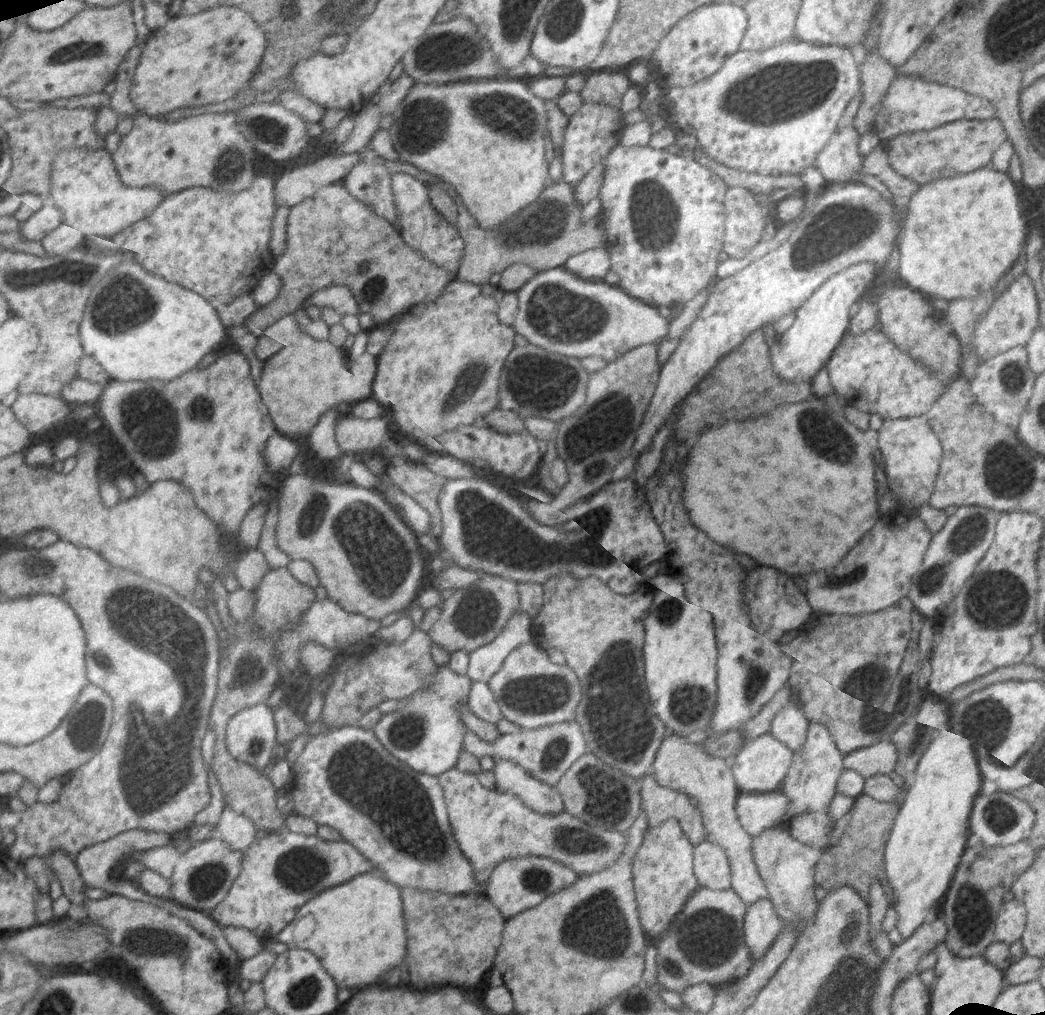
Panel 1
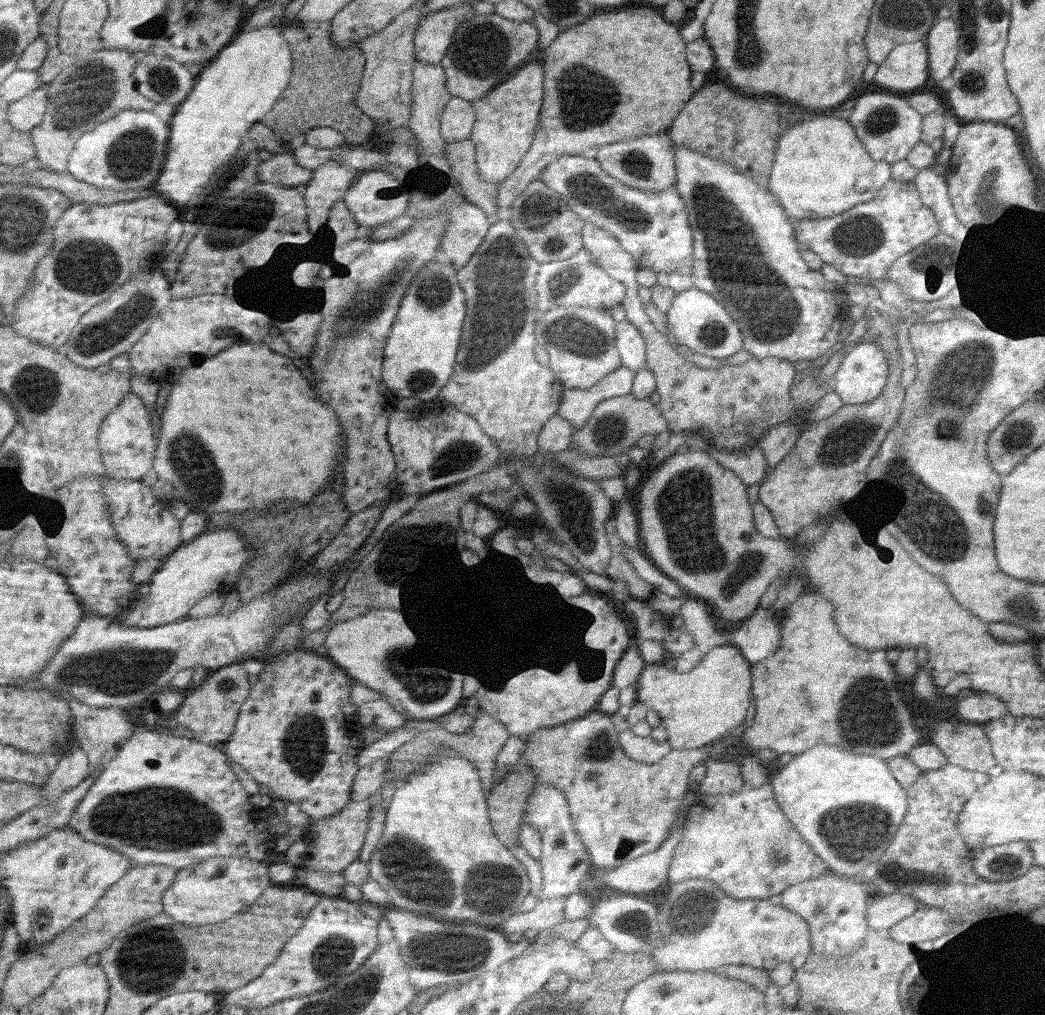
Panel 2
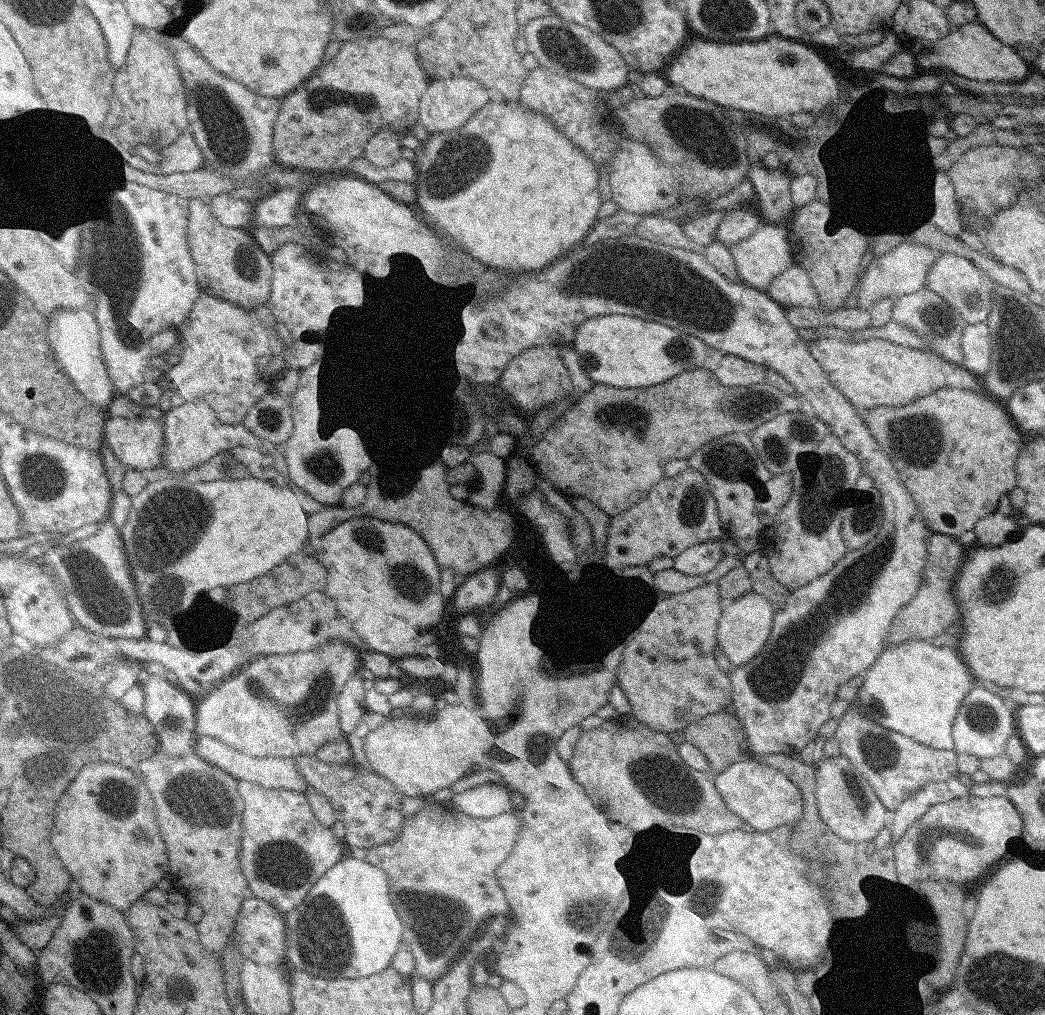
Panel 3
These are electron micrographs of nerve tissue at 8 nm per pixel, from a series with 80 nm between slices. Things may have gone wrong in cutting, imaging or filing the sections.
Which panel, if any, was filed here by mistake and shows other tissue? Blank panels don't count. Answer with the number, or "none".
none

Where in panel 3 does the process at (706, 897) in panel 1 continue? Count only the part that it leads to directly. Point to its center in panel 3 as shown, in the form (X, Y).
(923, 314)

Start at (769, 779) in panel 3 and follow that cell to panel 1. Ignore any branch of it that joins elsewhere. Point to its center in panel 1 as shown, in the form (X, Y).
(249, 735)

